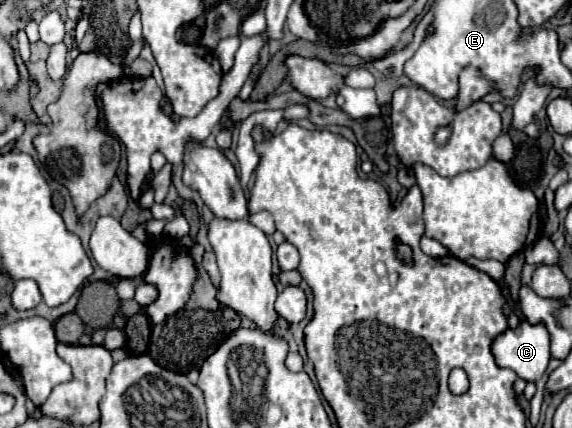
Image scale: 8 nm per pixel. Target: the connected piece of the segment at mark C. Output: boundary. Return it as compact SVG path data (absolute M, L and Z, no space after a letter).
M521 319L515 329L507 327L493 339L491 353L499 367L513 369L525 381L537 381L551 359L549 331L545 323L531 325Z

